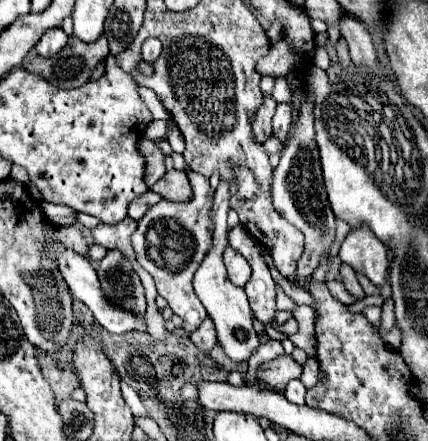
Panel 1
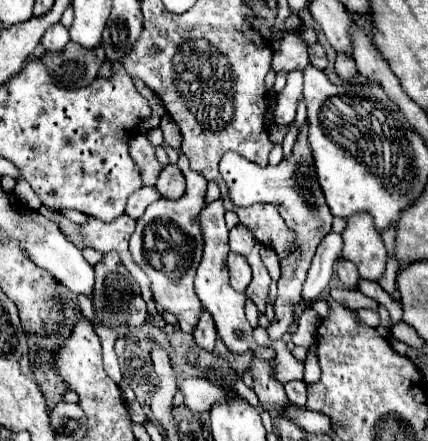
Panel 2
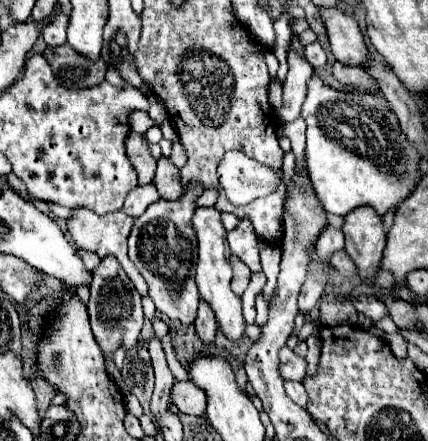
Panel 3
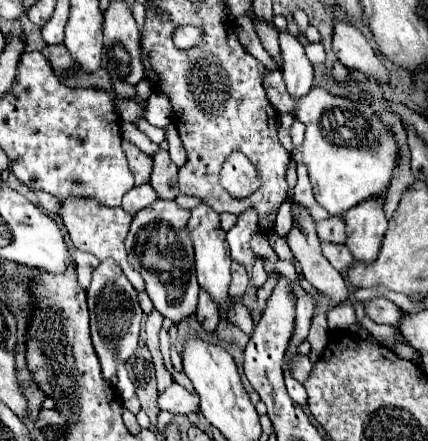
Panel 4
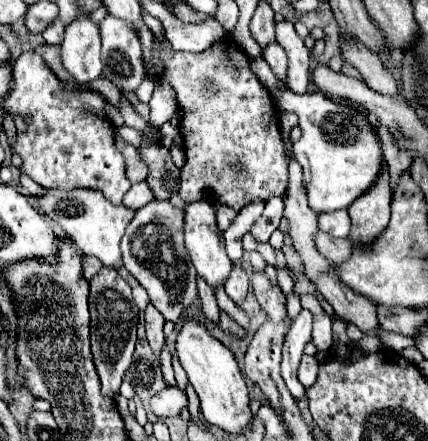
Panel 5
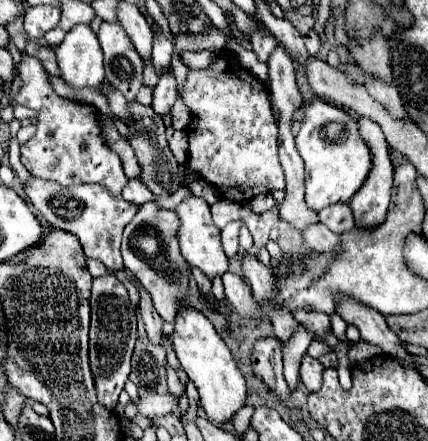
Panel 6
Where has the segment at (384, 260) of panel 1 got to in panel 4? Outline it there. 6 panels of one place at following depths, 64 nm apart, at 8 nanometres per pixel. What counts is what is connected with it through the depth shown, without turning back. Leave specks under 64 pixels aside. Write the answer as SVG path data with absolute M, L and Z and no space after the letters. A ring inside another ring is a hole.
M368 200L356 204L344 214L346 222L346 246L354 260L370 264L380 252L388 220L384 216L382 200Z

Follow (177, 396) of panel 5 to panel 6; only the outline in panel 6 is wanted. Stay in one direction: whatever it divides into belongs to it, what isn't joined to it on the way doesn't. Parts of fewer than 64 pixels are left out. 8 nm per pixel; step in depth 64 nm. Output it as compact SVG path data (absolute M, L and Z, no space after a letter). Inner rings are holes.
M170 392L166 394L154 394L154 396L144 396L140 398L136 404L136 410L140 416L148 416L148 418L158 418L158 416L166 416L172 414L174 408L178 406L178 398Z

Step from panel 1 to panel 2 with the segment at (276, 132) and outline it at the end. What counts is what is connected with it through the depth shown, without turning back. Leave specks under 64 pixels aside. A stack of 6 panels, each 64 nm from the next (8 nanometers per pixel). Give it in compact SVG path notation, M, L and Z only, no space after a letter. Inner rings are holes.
M298 70L288 72L288 82L284 92L276 98L276 110L274 110L274 120L278 126L288 126L294 116L296 116L296 104L298 98L302 96L302 80L304 74Z

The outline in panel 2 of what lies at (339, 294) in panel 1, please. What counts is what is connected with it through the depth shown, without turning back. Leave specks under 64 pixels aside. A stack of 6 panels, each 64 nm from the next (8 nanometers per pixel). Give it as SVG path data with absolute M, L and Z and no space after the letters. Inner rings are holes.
M332 288L330 290L330 296L344 304L346 308L354 308L354 310L360 310L360 308L378 308L378 302L376 300L370 300L368 296L364 296L360 290L344 290L344 288Z

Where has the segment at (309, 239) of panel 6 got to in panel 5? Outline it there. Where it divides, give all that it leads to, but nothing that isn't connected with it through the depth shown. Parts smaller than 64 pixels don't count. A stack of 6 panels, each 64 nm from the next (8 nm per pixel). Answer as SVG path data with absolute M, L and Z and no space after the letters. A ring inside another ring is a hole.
M324 232L316 234L316 246L322 256L332 260L332 264L342 264L352 254L352 242L348 238L342 240L334 236L324 236Z

